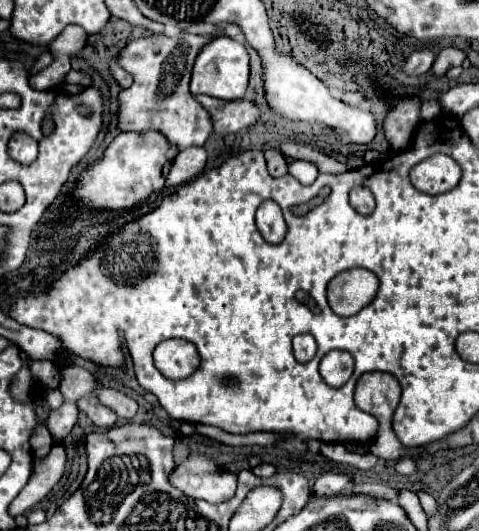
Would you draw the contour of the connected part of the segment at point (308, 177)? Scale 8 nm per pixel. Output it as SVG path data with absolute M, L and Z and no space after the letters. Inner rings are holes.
M302 160L300 166L296 166L296 164L290 166L290 174L294 174L296 178L302 178L302 184L312 184L316 180L316 176L320 174L320 170L314 162Z

